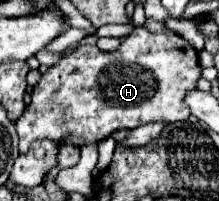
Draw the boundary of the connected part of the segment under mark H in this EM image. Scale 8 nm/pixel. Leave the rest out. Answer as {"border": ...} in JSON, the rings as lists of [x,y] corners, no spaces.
{"border":[[[133,28],[129,36],[123,38],[121,46],[113,52],[101,52],[95,44],[83,44],[73,54],[61,58],[51,66],[37,82],[31,94],[31,104],[25,108],[17,120],[19,134],[19,152],[29,152],[31,144],[37,140],[53,140],[57,146],[87,146],[99,144],[107,136],[123,128],[137,128],[149,122],[181,122],[189,118],[189,108],[183,104],[183,94],[195,88],[197,78],[201,76],[197,64],[197,50],[181,36],[171,30],[153,34],[145,28]]]}

